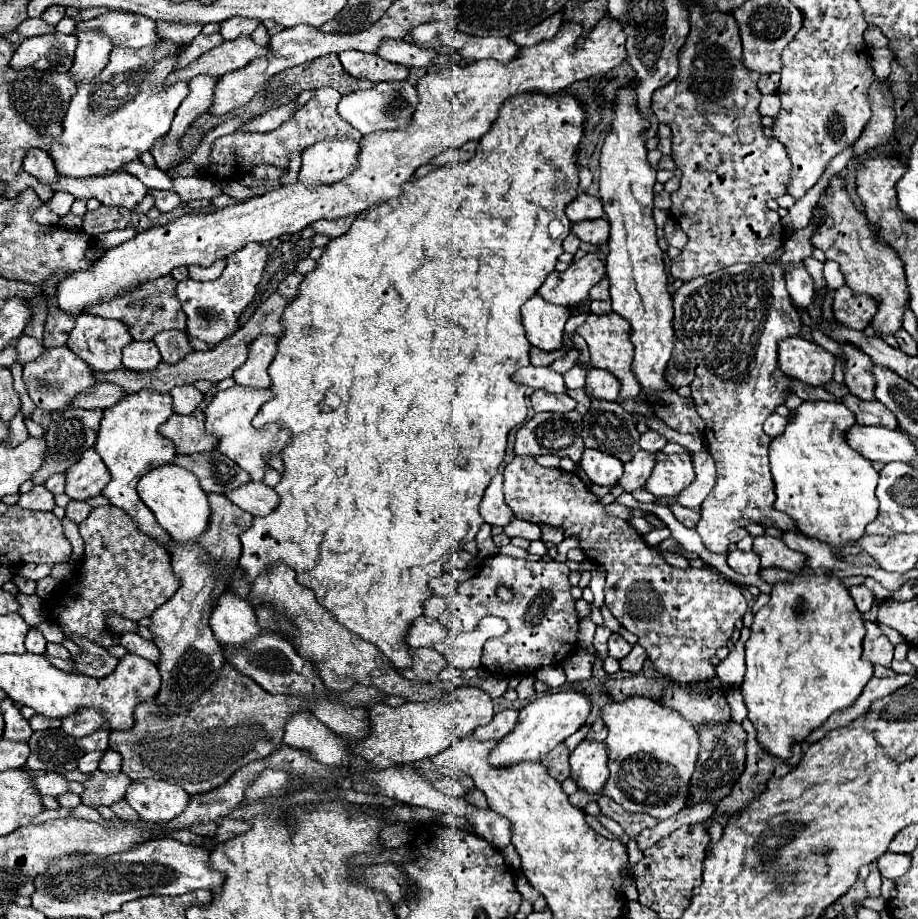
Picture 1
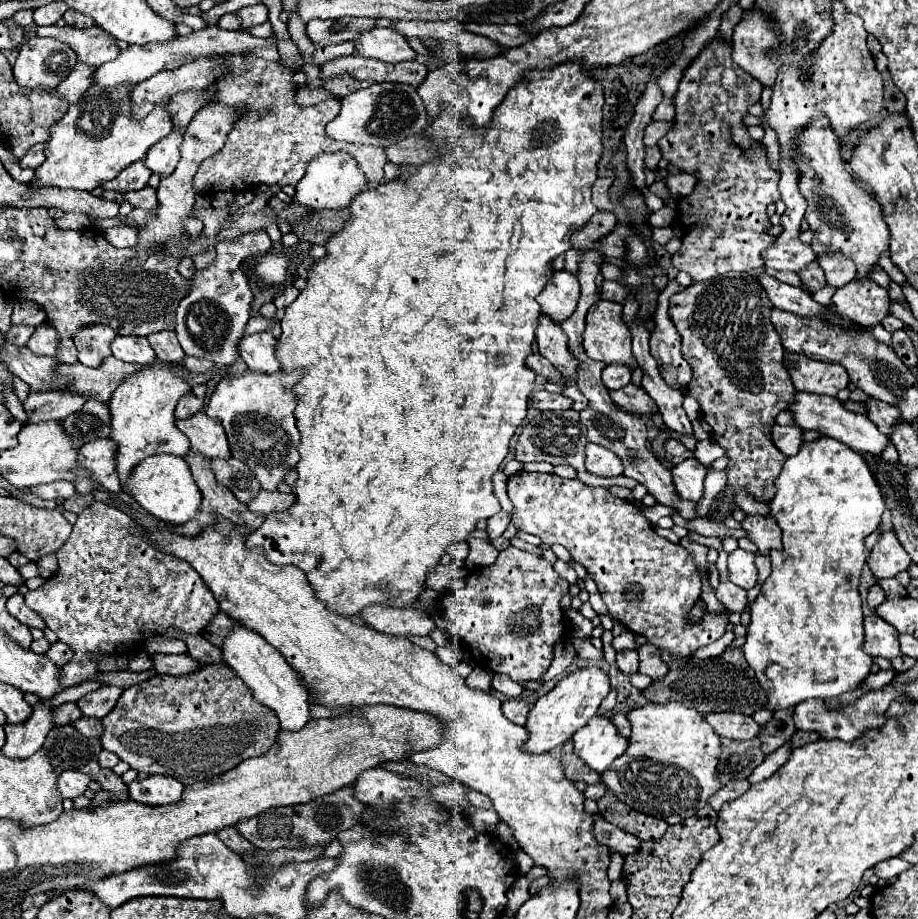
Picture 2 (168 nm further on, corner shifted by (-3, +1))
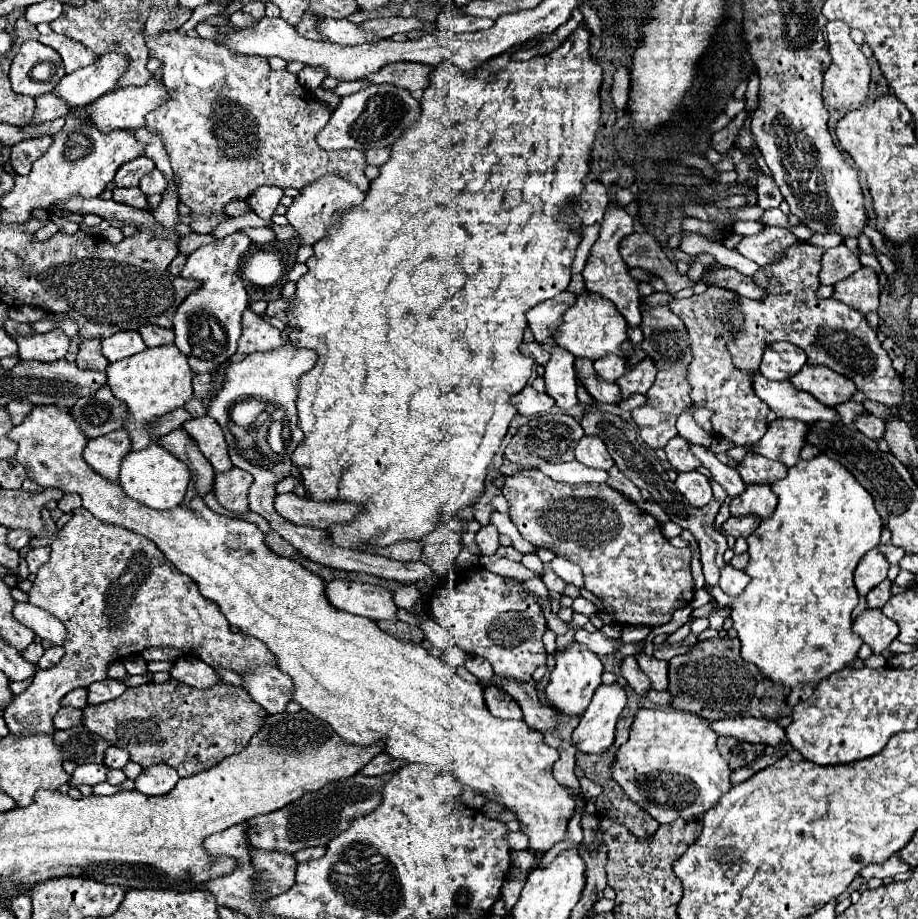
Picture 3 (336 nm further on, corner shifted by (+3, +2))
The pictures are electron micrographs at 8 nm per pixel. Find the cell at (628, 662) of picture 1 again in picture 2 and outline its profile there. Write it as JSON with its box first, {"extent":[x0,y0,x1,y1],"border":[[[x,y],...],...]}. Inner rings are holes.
{"extent":[639,643,669,681],"border":[[[651,643],[639,647],[639,659],[641,659],[639,661],[639,671],[649,675],[653,681],[661,681],[669,671],[669,667],[661,661],[659,647],[655,647]]]}

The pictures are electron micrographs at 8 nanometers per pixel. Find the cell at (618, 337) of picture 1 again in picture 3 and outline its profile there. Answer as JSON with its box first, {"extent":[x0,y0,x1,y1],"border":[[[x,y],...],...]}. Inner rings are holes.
{"extent":[557,294,627,360],"border":[[[581,294],[575,304],[565,312],[563,324],[557,332],[557,344],[565,350],[569,350],[575,356],[589,358],[589,360],[599,360],[607,354],[617,354],[623,358],[625,350],[621,348],[623,342],[627,342],[627,324],[625,318],[617,312],[613,302],[605,300],[599,294]]]}

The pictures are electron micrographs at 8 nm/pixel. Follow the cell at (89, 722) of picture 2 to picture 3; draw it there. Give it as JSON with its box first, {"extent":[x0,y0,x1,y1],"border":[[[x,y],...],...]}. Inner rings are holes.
{"extent":[53,708,83,730],"border":[[[61,708],[57,712],[57,716],[53,718],[53,724],[57,730],[67,730],[73,726],[81,726],[83,724],[83,712],[81,710],[73,710],[73,708]]]}

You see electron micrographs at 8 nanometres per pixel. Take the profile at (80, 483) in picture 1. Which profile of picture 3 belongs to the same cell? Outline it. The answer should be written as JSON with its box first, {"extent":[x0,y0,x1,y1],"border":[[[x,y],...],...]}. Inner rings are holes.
{"extent":[83,430,131,480],"border":[[[117,430],[117,432],[105,434],[101,438],[89,440],[83,450],[83,458],[105,480],[117,480],[121,460],[129,452],[131,452],[131,448],[129,448],[127,432]]]}

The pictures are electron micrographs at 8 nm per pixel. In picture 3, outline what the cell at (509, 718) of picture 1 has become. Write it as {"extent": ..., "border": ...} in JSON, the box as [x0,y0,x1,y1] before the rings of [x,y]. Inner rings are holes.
{"extent":[485,686,523,720],"border":[[[487,686],[485,688],[485,702],[487,708],[493,716],[497,718],[513,718],[513,720],[523,720],[523,710],[517,704],[517,700],[513,700],[507,692],[503,692],[497,686]]]}

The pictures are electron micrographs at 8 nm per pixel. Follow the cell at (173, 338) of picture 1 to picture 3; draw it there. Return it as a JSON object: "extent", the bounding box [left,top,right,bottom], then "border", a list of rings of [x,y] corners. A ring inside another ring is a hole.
{"extent":[139,326,173,346],"border":[[[141,326],[139,334],[147,346],[169,346],[173,344],[173,330],[159,326]]]}

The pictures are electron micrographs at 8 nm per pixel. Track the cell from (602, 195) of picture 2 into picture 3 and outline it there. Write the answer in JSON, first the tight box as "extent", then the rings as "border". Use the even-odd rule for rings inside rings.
{"extent":[575,180,609,226],"border":[[[591,180],[591,182],[587,182],[583,194],[579,196],[577,206],[575,206],[575,212],[581,218],[581,222],[585,226],[589,226],[589,224],[601,222],[607,204],[609,204],[609,198],[607,198],[607,192],[605,192],[603,182]]]}

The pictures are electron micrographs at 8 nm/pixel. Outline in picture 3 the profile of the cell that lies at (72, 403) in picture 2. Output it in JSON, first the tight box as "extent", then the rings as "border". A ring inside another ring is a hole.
{"extent":[7,400,33,426],"border":[[[13,400],[11,404],[7,404],[7,412],[9,412],[15,426],[21,424],[29,416],[31,410],[33,410],[33,404],[29,400]]]}

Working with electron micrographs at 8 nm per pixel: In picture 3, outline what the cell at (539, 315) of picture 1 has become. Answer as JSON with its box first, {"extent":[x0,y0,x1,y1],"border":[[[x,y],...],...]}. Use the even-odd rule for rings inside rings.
{"extent":[543,344,577,410],"border":[[[543,344],[547,352],[551,352],[551,360],[545,364],[545,392],[555,398],[557,406],[569,410],[577,404],[577,372],[575,372],[575,356],[565,352],[559,346]]]}

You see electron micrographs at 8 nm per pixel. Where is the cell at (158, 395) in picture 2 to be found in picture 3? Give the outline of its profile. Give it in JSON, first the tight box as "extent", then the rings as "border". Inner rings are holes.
{"extent":[107,344,193,450],"border":[[[175,344],[145,348],[145,352],[139,352],[137,356],[107,366],[107,386],[111,388],[113,396],[127,408],[123,428],[129,432],[131,450],[143,450],[159,442],[159,438],[151,434],[151,424],[167,412],[183,406],[193,396],[191,380],[193,370],[187,364],[185,354],[181,354]]]}

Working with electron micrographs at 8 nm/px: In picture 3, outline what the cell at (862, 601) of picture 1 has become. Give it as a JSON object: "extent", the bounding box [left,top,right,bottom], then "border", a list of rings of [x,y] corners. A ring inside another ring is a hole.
{"extent":[865,580,891,608],"border":[[[883,580],[881,584],[877,584],[865,598],[867,598],[867,608],[881,608],[887,600],[889,600],[889,588],[891,588],[891,582],[889,580]]]}

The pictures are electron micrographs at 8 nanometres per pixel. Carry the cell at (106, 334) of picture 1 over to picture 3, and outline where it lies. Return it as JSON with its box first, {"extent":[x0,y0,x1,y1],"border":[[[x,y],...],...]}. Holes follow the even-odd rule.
{"extent":[75,338,109,370],"border":[[[91,338],[91,340],[85,340],[81,346],[79,346],[79,354],[77,354],[77,360],[75,364],[83,370],[87,368],[97,368],[97,370],[105,370],[109,366],[107,358],[101,354],[101,338]]]}

